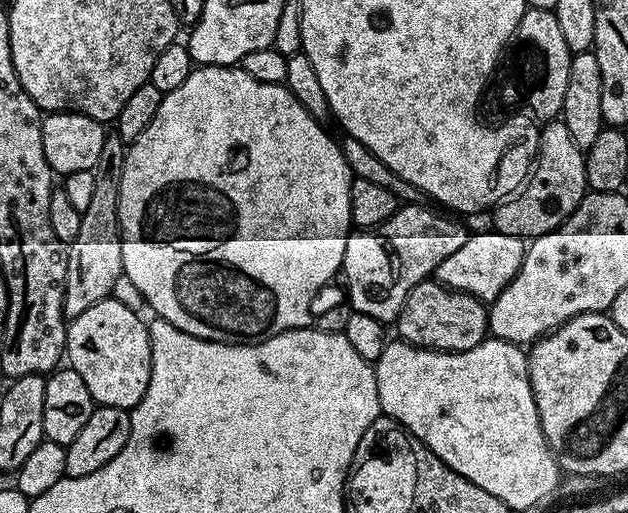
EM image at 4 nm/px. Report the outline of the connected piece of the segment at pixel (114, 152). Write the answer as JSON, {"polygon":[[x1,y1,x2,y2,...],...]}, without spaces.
{"polygon":[[117,134,105,137,100,156,93,166,96,187,88,210,82,212,80,231,68,245,66,257,66,289,64,290,63,317,72,321,88,306,107,299,116,286,116,278,123,276,122,271,122,234,118,227,118,191,122,181,122,171,126,165,127,141]]}

